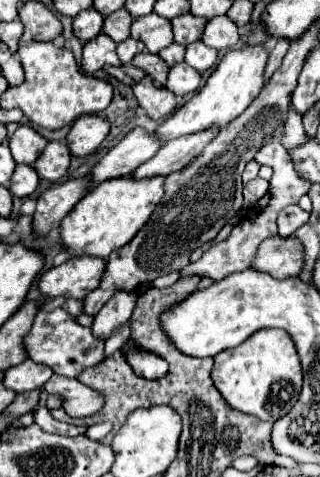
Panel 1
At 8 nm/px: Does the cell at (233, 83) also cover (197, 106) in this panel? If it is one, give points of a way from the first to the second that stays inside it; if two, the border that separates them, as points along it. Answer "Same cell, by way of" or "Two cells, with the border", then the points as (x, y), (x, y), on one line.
Same cell, by way of (217, 97)

